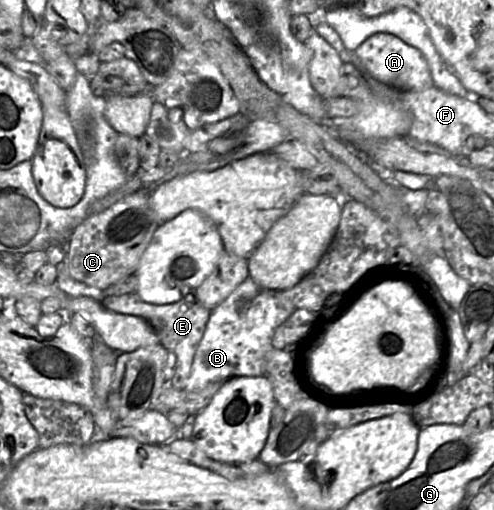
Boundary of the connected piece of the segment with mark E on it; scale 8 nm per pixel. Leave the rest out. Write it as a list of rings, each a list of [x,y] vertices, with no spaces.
[[[136,293],[121,296],[107,296],[102,304],[108,310],[124,315],[144,319],[155,331],[159,344],[168,352],[176,355],[176,371],[171,386],[176,390],[184,390],[191,373],[192,363],[197,347],[204,335],[211,311],[206,309],[194,294],[187,294],[173,304],[155,305],[144,302]]]

